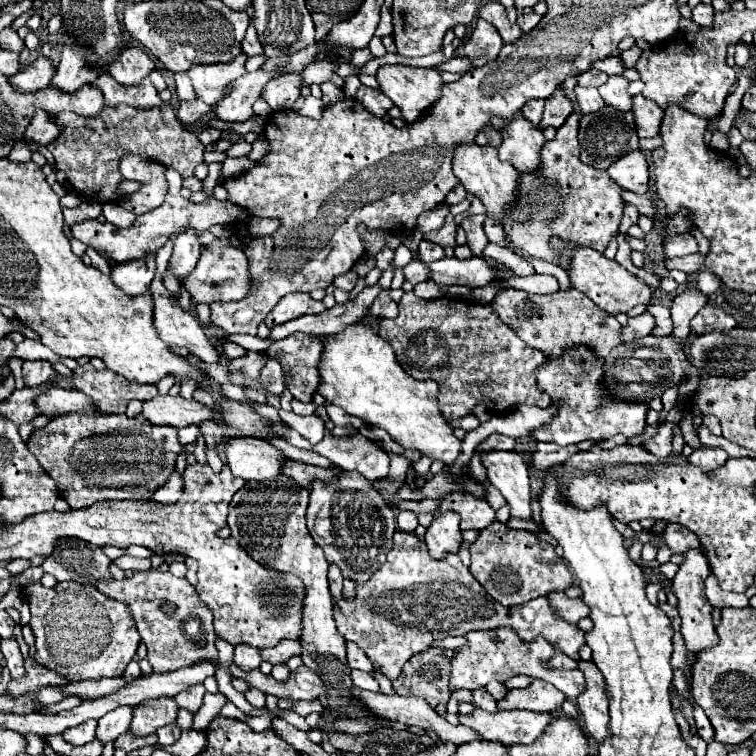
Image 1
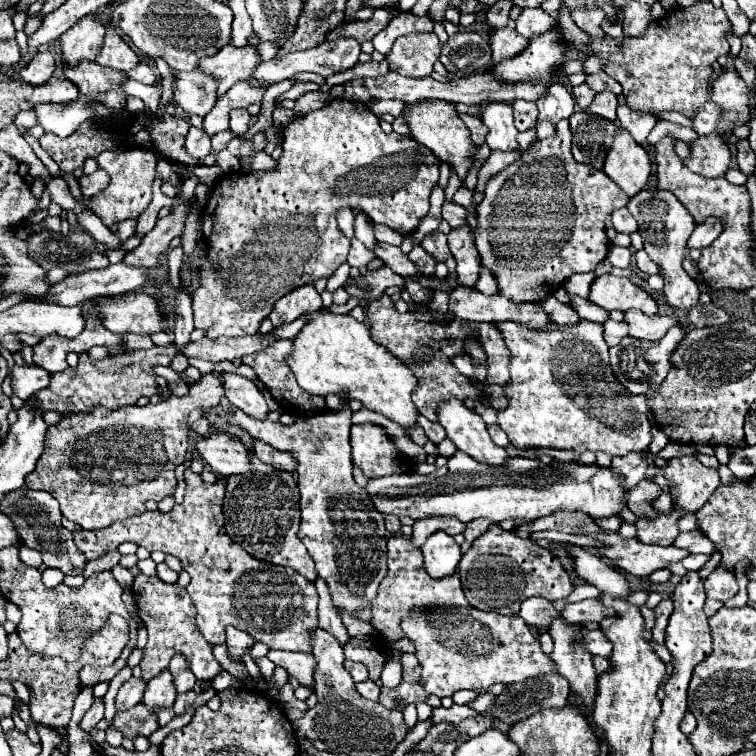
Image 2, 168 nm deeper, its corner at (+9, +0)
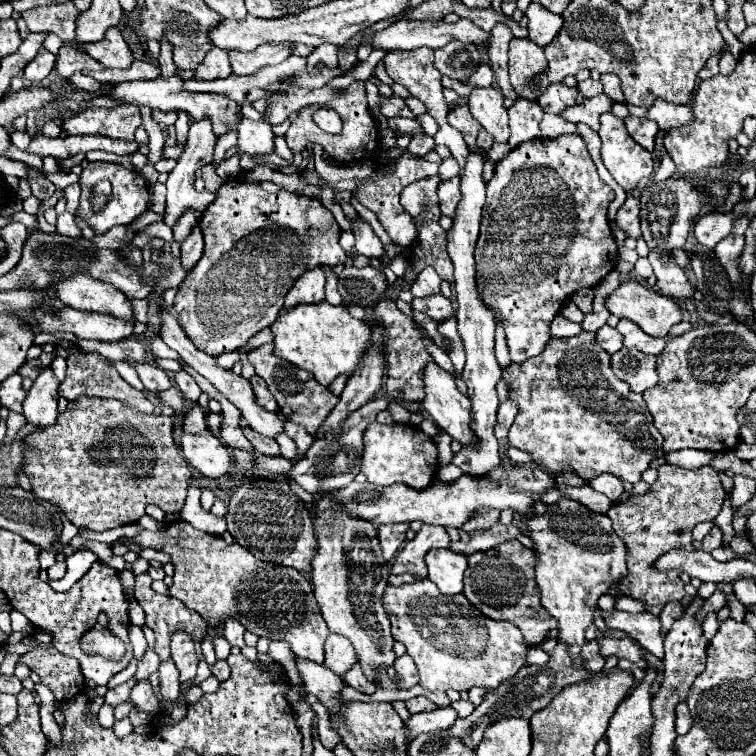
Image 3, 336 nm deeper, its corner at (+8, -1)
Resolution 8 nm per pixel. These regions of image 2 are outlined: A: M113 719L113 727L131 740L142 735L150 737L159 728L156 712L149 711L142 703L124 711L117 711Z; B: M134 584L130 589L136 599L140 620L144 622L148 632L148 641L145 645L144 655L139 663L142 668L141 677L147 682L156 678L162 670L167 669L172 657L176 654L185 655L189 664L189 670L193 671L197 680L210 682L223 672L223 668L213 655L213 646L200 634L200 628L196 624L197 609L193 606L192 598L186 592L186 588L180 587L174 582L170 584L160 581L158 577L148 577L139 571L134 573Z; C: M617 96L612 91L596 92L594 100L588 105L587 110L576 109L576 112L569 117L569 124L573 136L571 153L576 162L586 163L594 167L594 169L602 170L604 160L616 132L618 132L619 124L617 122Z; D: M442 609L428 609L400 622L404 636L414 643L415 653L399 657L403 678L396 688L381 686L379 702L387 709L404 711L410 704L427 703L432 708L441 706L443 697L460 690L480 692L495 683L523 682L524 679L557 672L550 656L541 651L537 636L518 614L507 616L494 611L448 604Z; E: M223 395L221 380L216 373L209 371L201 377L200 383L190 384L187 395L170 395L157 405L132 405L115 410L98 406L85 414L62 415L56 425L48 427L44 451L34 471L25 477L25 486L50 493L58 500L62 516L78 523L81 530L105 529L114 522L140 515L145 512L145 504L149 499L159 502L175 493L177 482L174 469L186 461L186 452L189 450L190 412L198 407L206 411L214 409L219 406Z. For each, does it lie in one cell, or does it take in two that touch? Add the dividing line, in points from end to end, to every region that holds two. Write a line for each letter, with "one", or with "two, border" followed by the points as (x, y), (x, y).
A: one
B: one
C: two, border (587, 110), (597, 116), (616, 122)
D: two, border (414, 653), (420, 668), (419, 682), (421, 687), (429, 694), (434, 694), (440, 699)
E: one

